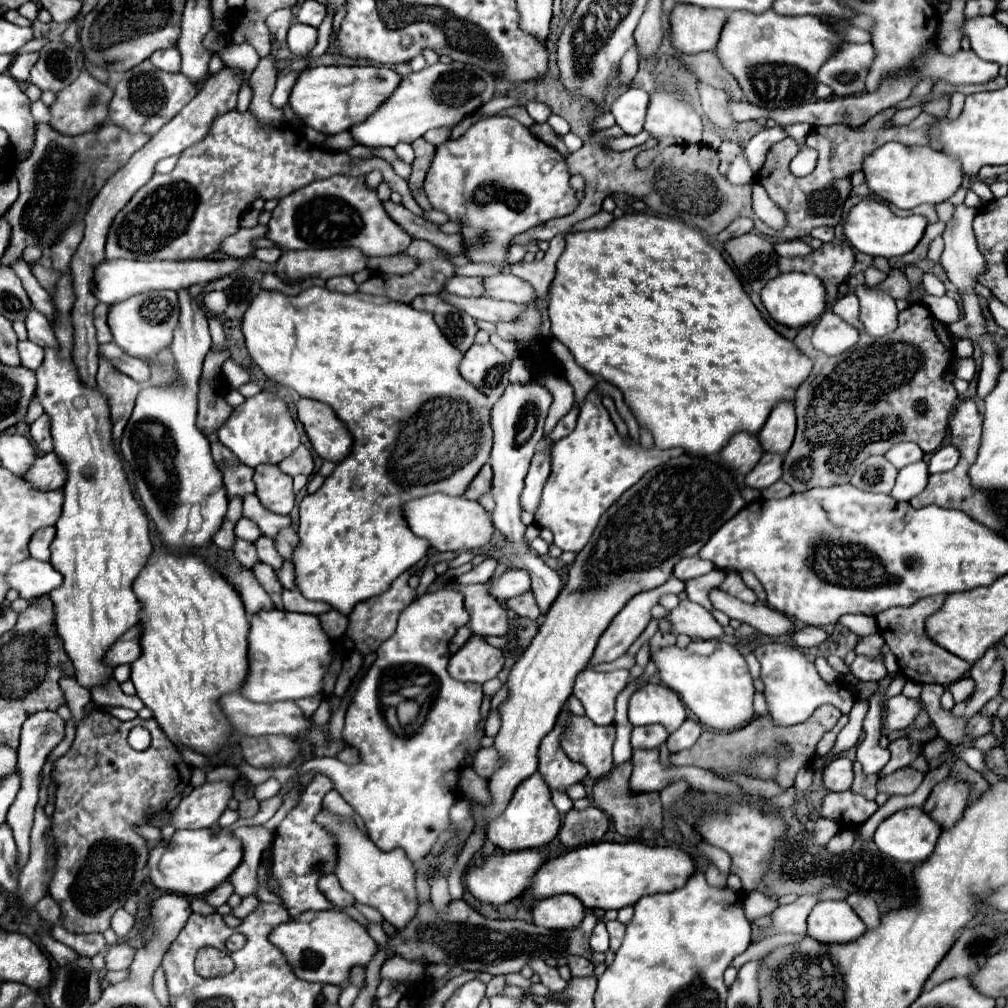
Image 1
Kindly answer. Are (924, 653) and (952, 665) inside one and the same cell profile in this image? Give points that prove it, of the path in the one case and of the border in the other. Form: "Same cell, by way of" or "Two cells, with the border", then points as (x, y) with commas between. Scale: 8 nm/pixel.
Same cell, by way of (939, 658)

